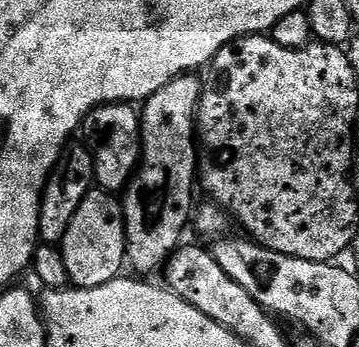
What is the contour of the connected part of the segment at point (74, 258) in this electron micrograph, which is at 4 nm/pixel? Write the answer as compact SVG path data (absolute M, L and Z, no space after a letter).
M93 190L78 206L74 218L59 245L60 255L66 262L68 279L77 288L93 288L117 279L126 268L126 230L124 209L115 195Z

